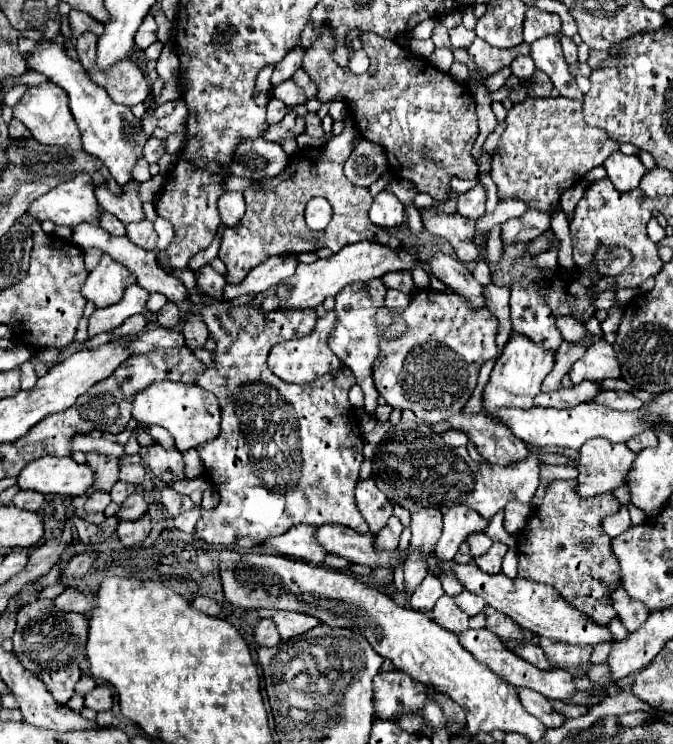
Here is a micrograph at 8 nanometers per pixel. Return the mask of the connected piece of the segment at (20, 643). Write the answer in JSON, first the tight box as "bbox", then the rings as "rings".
{"bbox":[14,600,88,704],"rings":[[[36,600],[26,604],[16,616],[16,632],[14,632],[14,654],[24,664],[26,670],[34,672],[48,688],[48,692],[56,698],[56,702],[66,704],[74,694],[74,684],[80,678],[80,666],[76,656],[84,656],[88,624],[86,616],[68,612],[62,614],[50,600]]]}

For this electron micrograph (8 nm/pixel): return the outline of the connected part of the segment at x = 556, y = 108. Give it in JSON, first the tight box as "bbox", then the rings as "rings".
{"bbox":[492,98,618,212],"rings":[[[526,98],[524,104],[518,104],[508,110],[506,130],[500,136],[496,146],[494,162],[492,162],[492,180],[498,186],[498,198],[508,200],[516,198],[528,204],[532,210],[550,212],[558,202],[562,192],[576,186],[578,180],[608,158],[608,154],[618,150],[618,142],[608,138],[608,134],[600,128],[592,128],[584,122],[582,102],[570,98]]]}

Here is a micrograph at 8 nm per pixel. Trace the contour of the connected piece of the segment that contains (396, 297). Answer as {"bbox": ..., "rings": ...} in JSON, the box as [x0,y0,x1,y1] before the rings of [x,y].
{"bbox":[384,288,408,308],"rings":[[[388,288],[384,302],[386,302],[388,308],[406,308],[406,306],[408,306],[408,294],[404,294],[404,292],[400,292],[400,290]]]}

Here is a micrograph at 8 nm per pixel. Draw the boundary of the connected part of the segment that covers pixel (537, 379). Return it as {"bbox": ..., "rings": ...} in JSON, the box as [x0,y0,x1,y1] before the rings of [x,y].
{"bbox":[484,334,554,418],"rings":[[[512,334],[512,338],[506,342],[500,358],[496,360],[496,366],[490,374],[490,382],[484,388],[484,408],[494,418],[494,414],[502,406],[516,406],[516,408],[532,408],[532,400],[536,394],[540,394],[542,380],[550,374],[554,366],[554,352],[544,350],[542,346],[536,346],[530,338],[522,334]]]}

